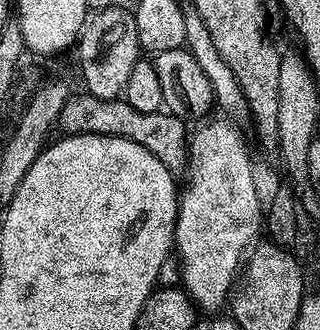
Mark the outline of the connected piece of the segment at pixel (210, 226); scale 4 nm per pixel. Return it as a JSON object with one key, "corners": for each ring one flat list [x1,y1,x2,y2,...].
{"corners":[[206,121,204,124,206,126,201,126,198,128,197,131,194,132,192,131,191,137,188,139,187,142,187,173,184,175,183,178,183,189,180,191,179,194,179,201,177,203,177,223,175,224,175,232,173,233,173,244,175,247,175,257,178,262,181,264,181,286,183,287,184,291,186,294,189,295,189,299,193,302,194,306,197,307,198,311,205,312,205,310,213,310,209,312,217,312,220,310,217,310,220,308,221,305,224,304,226,305,227,299,232,295,234,289,235,289,235,283,238,281,239,275,242,273,243,270,243,259,246,257,247,251,258,241,257,238,257,233,260,232,262,233,263,230,263,198,261,202,261,194,259,191,257,191,257,178,255,175,253,175,253,162,251,159,249,159,249,150,247,147,245,147,245,138,243,135,240,134,239,131,236,130,235,127,232,126,234,123,232,121,229,122,209,122]]}

